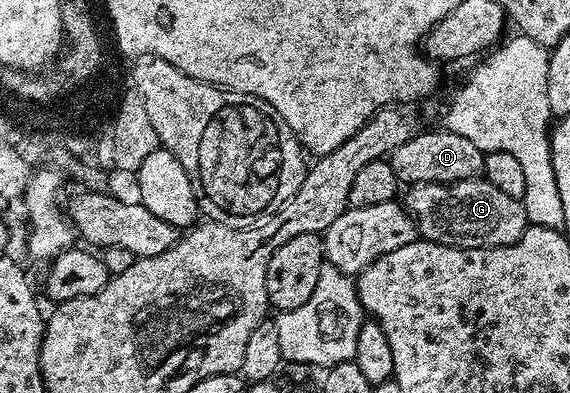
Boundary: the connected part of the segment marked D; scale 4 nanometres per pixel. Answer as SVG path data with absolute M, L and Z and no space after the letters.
M422 130L412 136L403 146L390 152L387 159L395 170L398 181L402 185L415 184L454 184L464 180L476 180L484 173L486 153L471 142L471 138L463 138L463 134L455 134L448 130L428 132Z

